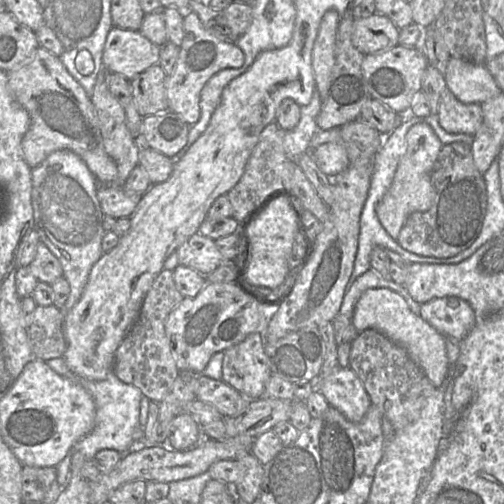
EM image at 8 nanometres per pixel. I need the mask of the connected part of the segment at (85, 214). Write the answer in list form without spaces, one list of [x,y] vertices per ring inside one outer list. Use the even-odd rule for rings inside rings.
[[[58,150],[51,153],[42,163],[32,168],[31,173],[31,203],[33,208],[34,226],[41,242],[60,261],[63,277],[70,285],[70,294],[63,308],[64,314],[69,312],[80,299],[86,286],[93,265],[104,254],[101,243],[106,233],[102,226],[106,216],[97,198],[99,183],[84,163],[75,153],[68,150]]]

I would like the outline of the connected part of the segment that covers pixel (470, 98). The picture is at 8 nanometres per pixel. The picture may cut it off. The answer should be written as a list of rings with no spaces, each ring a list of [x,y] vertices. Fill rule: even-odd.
[[[451,57],[443,74],[446,88],[463,103],[482,104],[501,92],[484,63]]]

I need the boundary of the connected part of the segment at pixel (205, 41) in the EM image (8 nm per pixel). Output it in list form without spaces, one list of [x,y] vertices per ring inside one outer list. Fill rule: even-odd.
[[[184,11],[184,37],[173,72],[167,75],[165,91],[169,110],[179,114],[189,125],[195,124],[201,115],[200,95],[207,81],[217,72],[227,68],[240,68],[245,57],[242,50],[231,41],[212,35],[196,13]]]

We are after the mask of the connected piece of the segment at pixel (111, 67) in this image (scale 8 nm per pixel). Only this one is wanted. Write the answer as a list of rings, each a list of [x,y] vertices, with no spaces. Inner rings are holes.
[[[113,27],[103,49],[103,64],[107,72],[121,74],[131,80],[149,67],[158,64],[160,47],[150,42],[139,31]]]

